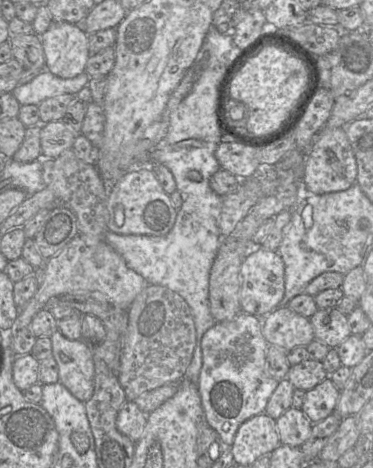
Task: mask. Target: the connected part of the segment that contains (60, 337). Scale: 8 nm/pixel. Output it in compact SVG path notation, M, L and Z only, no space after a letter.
M58 329L51 335L52 355L59 368L59 381L73 396L87 402L94 391L93 346L82 339L67 339Z

